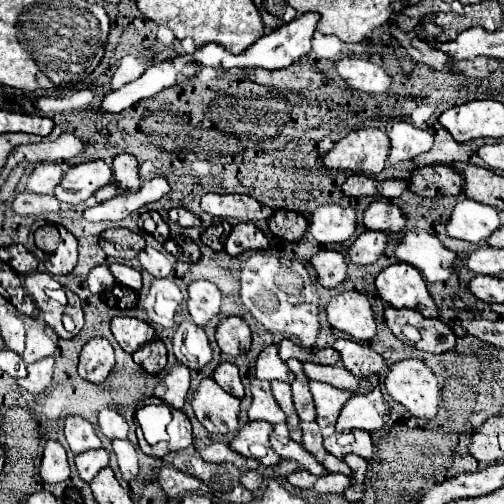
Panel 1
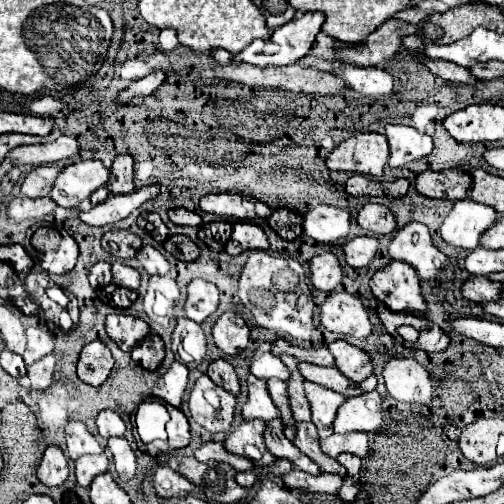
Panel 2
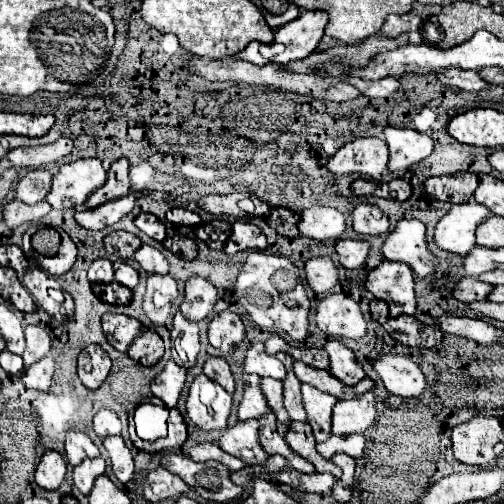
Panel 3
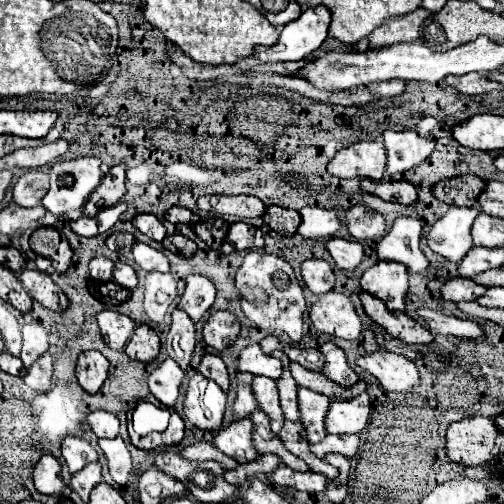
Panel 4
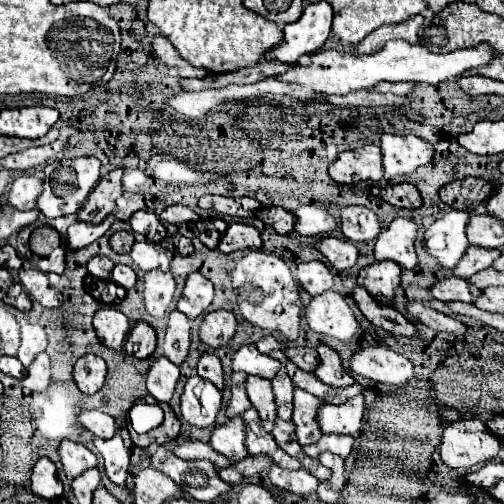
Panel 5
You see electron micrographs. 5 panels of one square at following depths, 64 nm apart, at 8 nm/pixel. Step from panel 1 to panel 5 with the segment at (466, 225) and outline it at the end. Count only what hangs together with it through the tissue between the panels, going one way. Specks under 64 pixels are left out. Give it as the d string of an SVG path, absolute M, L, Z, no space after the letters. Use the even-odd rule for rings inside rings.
M450 210L424 232L424 246L428 254L438 260L442 270L452 270L470 246L468 238L464 236L468 216L470 212Z

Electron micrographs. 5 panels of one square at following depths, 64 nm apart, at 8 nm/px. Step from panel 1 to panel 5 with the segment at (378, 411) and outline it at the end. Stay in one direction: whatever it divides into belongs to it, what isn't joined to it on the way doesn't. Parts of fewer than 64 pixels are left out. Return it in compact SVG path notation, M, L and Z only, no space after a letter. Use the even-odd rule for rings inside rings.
M354 396L346 404L320 404L316 420L322 434L348 434L356 436L362 426L364 414L364 396Z

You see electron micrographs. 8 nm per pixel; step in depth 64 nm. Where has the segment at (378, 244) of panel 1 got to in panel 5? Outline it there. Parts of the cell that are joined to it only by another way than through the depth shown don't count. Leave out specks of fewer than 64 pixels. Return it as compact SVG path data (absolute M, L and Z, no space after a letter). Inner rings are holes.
M320 238L314 248L326 256L326 260L336 268L336 270L348 270L356 264L358 260L358 250L352 242L348 240L338 240L338 238Z

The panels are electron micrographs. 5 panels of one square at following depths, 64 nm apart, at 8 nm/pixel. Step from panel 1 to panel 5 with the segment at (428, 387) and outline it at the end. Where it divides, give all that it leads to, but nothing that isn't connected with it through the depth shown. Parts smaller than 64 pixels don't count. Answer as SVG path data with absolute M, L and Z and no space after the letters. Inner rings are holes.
M374 344L374 346L366 346L352 354L350 372L370 378L374 382L402 386L412 378L414 366L402 354L392 352L386 346Z

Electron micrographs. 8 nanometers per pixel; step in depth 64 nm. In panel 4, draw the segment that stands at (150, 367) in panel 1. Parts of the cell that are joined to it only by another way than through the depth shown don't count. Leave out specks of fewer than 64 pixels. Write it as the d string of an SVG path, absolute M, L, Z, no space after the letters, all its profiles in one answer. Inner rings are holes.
M142 324L136 328L136 332L130 336L130 342L124 346L124 352L140 362L152 362L160 350L160 338L158 334Z

